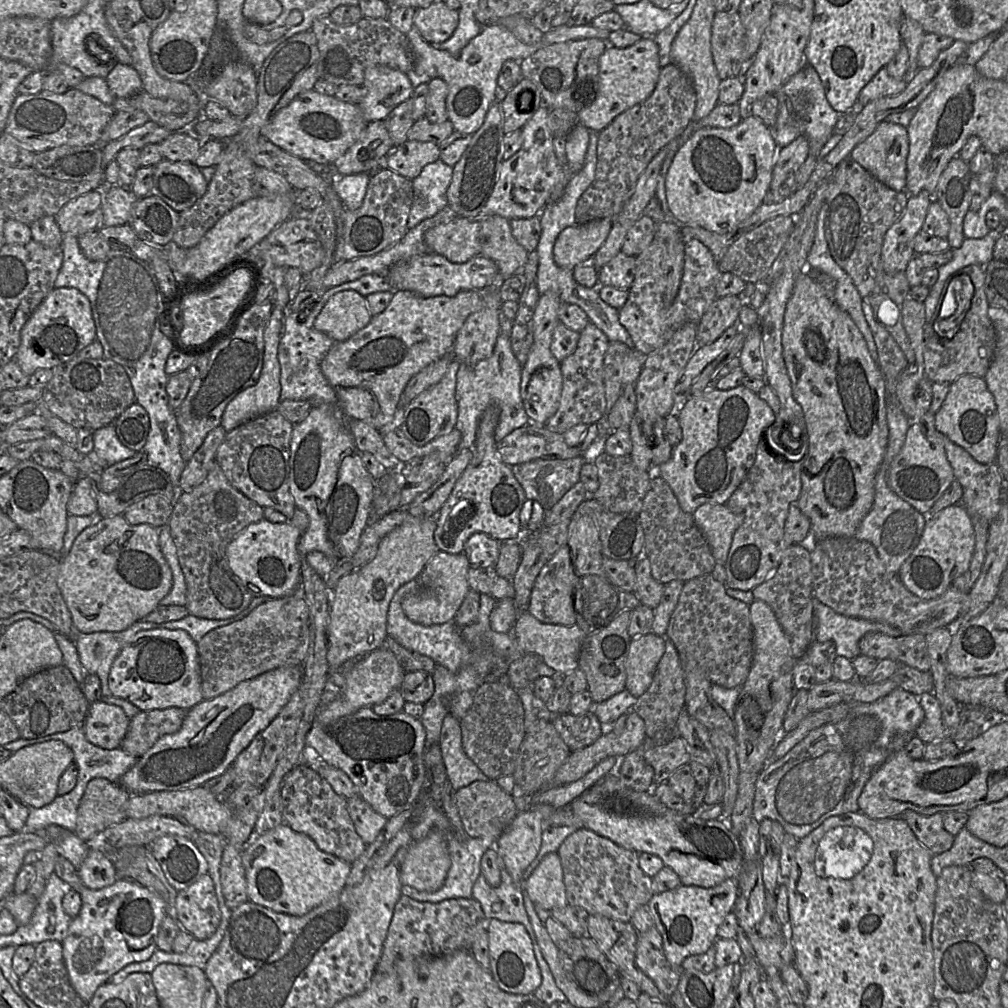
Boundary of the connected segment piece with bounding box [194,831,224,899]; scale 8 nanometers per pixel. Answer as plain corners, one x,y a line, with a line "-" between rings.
195,831
195,839
194,842
196,846
198,847
199,851
203,855
203,857
206,859
208,864
208,874
213,880
215,893
218,897
224,896
221,886
221,880
220,880
220,865
223,855
223,848
224,848
224,838
221,835
218,834
211,834
211,833
205,833
205,832
199,832

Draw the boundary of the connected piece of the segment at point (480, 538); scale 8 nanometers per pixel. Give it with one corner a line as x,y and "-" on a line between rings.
474,533
465,543
463,553
470,565
477,568
493,568
497,563
502,541
485,533

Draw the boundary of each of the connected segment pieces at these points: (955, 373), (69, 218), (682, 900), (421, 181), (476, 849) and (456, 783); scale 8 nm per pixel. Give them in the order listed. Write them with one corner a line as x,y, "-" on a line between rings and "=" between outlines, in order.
970,265
962,268
959,273
968,275
973,284
973,296
965,312
958,330
952,338
943,343
934,342
934,321
940,313
945,296
945,289
940,296
931,320
924,325
923,360
925,378
931,382
952,383
962,375
984,377
993,360
997,335
992,321
988,316
989,302
985,294
985,267
=
102,189
92,190
66,203
55,216
63,235
80,236
103,227
=
730,878
712,888
680,885
673,890
654,894
647,904
654,925
662,937
662,946
666,959
678,969
683,960
691,955
705,953
718,939
717,932
725,917
733,911
739,894
739,878
=
439,158
425,165
421,173
412,180
413,202
407,221
408,229
448,206
447,190
452,176
453,167
=
451,827
446,834
448,851
451,859
451,867
443,886
435,892
413,891
409,897
411,900
421,903
439,903
450,899
469,899
472,897
472,888
481,873
481,859
484,853
494,847
497,839
478,837
473,838
465,833
465,836
456,834
=
449,713
442,722
438,745
447,778
455,791
475,781
488,780
485,774
465,754
462,747
460,722

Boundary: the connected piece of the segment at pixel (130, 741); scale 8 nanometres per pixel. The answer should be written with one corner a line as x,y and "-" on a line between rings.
177,707
140,710
130,718
120,747
134,757
142,756
160,737
179,730
188,710

